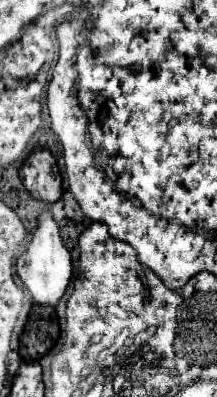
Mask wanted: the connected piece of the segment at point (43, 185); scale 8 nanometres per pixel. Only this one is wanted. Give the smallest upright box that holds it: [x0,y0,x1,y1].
[21,149,63,203]

